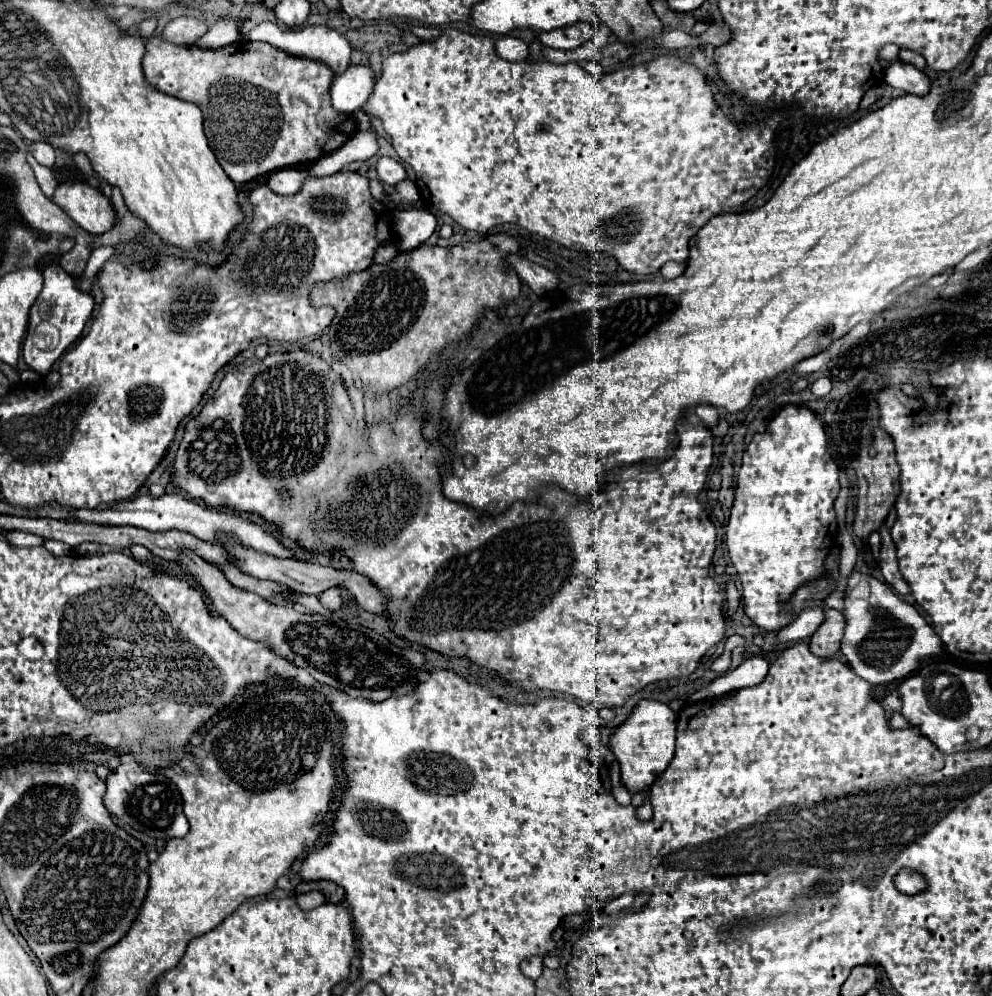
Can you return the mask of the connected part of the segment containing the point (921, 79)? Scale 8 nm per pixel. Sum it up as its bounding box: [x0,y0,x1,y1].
[884,60,932,96]

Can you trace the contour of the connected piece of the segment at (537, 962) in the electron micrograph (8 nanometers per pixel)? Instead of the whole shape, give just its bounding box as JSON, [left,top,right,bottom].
[520,956,542,980]

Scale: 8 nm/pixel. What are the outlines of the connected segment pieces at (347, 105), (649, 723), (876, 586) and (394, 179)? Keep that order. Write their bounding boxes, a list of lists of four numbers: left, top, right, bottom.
[[330,64,376,114],[610,700,678,792],[840,572,942,684],[376,157,408,186]]

